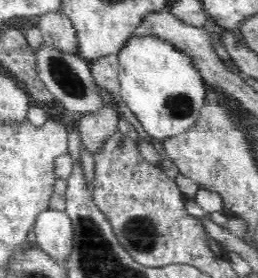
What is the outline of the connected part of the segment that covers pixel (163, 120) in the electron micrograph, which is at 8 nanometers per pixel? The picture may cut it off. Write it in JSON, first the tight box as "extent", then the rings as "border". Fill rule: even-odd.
{"extent":[117,37,208,141],"border":[[[130,37],[117,56],[117,99],[126,102],[150,137],[162,141],[178,136],[200,119],[208,90],[186,54],[158,38]]]}

